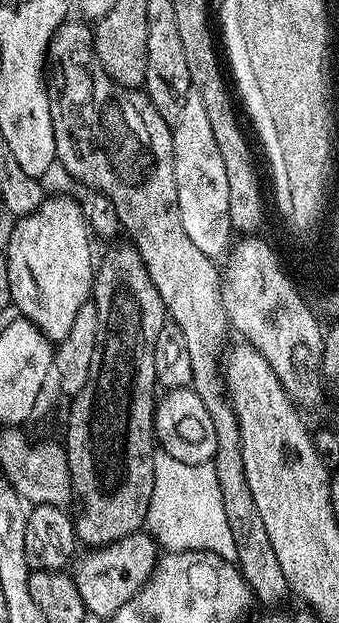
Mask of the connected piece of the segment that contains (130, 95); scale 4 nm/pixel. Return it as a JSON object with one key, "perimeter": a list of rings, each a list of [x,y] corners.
{"perimeter":[[[71,18],[63,23],[53,34],[51,44],[47,47],[47,93],[49,114],[53,118],[55,159],[60,169],[63,167],[73,179],[84,184],[84,189],[104,192],[112,200],[117,210],[120,229],[132,236],[128,237],[141,254],[153,286],[157,286],[159,296],[167,307],[167,316],[184,332],[189,346],[190,361],[193,364],[191,384],[201,402],[205,402],[205,410],[209,410],[213,418],[213,430],[217,434],[219,445],[213,463],[217,470],[217,483],[221,486],[221,502],[225,502],[225,518],[229,518],[233,542],[237,546],[235,560],[239,573],[245,578],[245,582],[251,588],[252,597],[258,603],[260,600],[261,603],[267,604],[263,606],[282,605],[279,603],[289,596],[289,589],[285,582],[285,574],[281,574],[281,562],[277,562],[277,554],[273,551],[273,542],[269,542],[265,522],[261,522],[261,514],[257,514],[253,494],[249,494],[249,482],[243,473],[241,430],[235,411],[231,408],[231,401],[227,398],[227,389],[221,375],[221,357],[225,352],[223,343],[227,340],[227,332],[229,333],[225,306],[219,289],[221,272],[212,257],[201,254],[201,250],[193,246],[189,234],[185,234],[185,226],[181,226],[173,162],[172,125],[165,118],[161,118],[146,91],[122,88],[113,82],[113,78],[109,78],[109,74],[105,74],[95,53],[92,25],[82,19],[75,19]]]}

